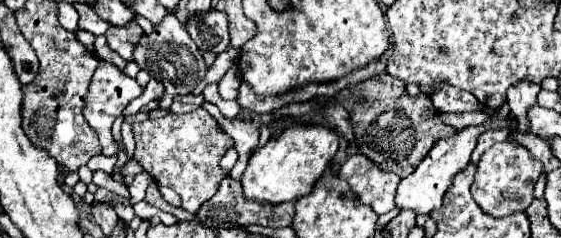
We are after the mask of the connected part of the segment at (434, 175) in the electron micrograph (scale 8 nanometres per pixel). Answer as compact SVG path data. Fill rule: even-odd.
M493 117L491 123L485 123L485 125L479 125L479 127L467 127L463 131L459 131L455 137L449 137L449 139L443 139L443 141L437 141L433 145L433 149L429 151L429 155L417 165L417 169L401 179L399 187L397 187L397 207L399 211L405 211L405 209L411 209L415 211L417 215L429 215L431 211L439 209L441 203L443 203L443 195L447 193L447 189L451 187L451 181L457 173L461 173L469 159L471 159L471 151L475 149L475 141L477 137L487 131L487 129L493 129L493 127L511 127L515 129L515 121L513 123L507 123L505 119L499 119L499 117Z

